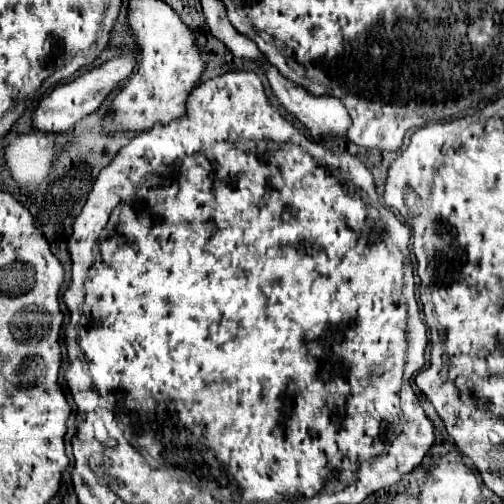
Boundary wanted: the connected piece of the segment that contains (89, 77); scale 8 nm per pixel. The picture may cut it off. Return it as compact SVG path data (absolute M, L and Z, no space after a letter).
M126 52L118 58L112 58L108 60L106 64L78 76L74 82L68 82L68 84L62 84L58 88L52 90L52 94L48 94L46 98L40 100L40 104L36 106L34 110L34 116L32 116L32 128L38 130L38 132L44 132L44 134L62 134L66 132L68 128L72 128L78 120L82 120L84 116L92 114L98 110L98 106L104 102L104 98L124 80L132 74L134 70L134 64L136 64L136 58L134 58L134 52Z

